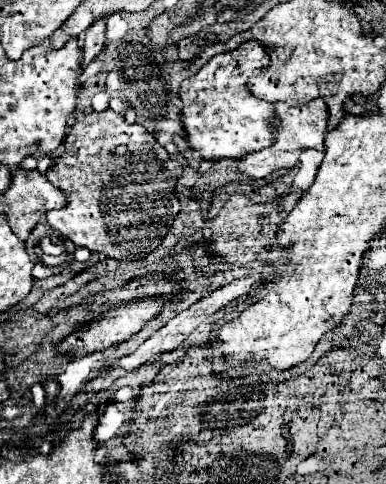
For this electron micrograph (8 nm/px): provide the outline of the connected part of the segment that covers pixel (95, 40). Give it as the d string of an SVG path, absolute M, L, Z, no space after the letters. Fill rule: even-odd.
M102 16L98 18L86 32L84 32L84 44L82 44L82 52L84 52L84 60L82 60L82 66L86 66L92 58L96 58L102 48L104 48L104 34L106 34L106 20L108 16Z

